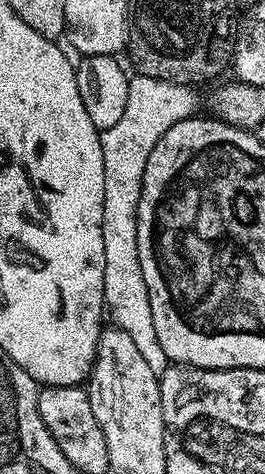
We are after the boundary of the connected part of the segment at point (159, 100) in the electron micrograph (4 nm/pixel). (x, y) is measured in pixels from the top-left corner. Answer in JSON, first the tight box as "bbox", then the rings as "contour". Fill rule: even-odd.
{"bbox":[100,76,197,375],"contour":[[[133,76],[128,83],[126,111],[122,111],[122,119],[118,119],[114,127],[103,130],[100,134],[102,167],[106,171],[106,195],[102,203],[102,251],[106,251],[104,272],[106,313],[115,328],[130,335],[142,359],[146,359],[150,371],[158,375],[168,370],[170,362],[166,351],[162,351],[162,343],[158,343],[158,335],[154,331],[154,315],[150,315],[150,295],[146,291],[146,279],[142,279],[142,263],[138,259],[138,199],[142,195],[142,175],[146,171],[146,159],[150,159],[150,151],[158,147],[158,139],[162,139],[162,135],[166,135],[166,131],[170,131],[174,123],[184,121],[197,112],[196,93],[197,90],[190,85],[170,83],[166,79]]]}

